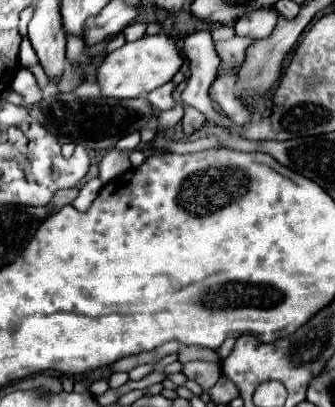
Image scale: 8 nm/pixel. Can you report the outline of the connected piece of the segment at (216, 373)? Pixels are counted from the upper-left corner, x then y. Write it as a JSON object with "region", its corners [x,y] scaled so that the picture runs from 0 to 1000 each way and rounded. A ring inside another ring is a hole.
{"region":[[[561,887],[543,897],[543,916],[603,946],[603,956],[627,956],[657,931],[657,897],[621,887]]]}

